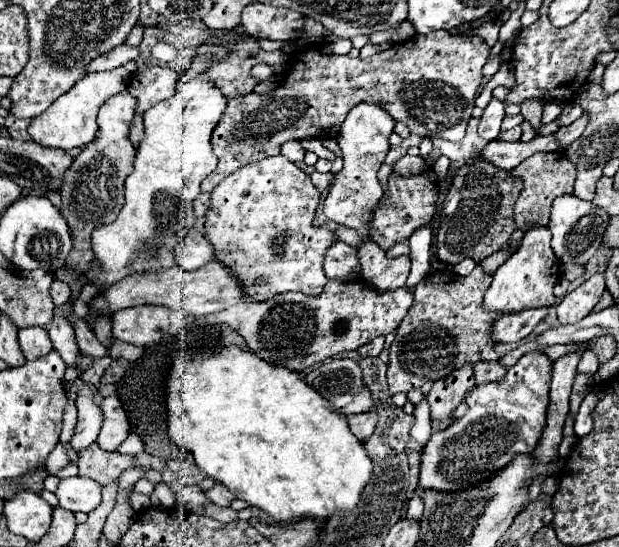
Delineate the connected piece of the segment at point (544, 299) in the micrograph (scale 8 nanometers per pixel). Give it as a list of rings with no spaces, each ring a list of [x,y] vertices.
[[[531,227],[519,249],[513,251],[513,255],[495,271],[493,283],[489,285],[485,293],[485,307],[487,311],[523,311],[529,307],[551,307],[557,299],[553,295],[553,285],[559,279],[559,263],[551,249],[551,235],[547,227]]]

